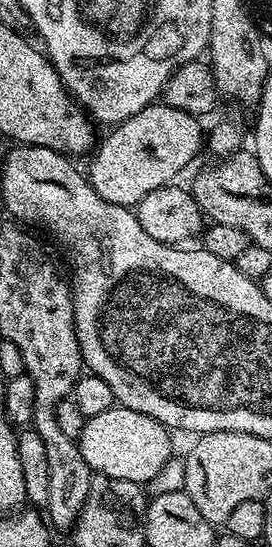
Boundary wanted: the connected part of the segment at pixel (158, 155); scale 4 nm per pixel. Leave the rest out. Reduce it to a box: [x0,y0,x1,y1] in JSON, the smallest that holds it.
[86,103,206,207]

